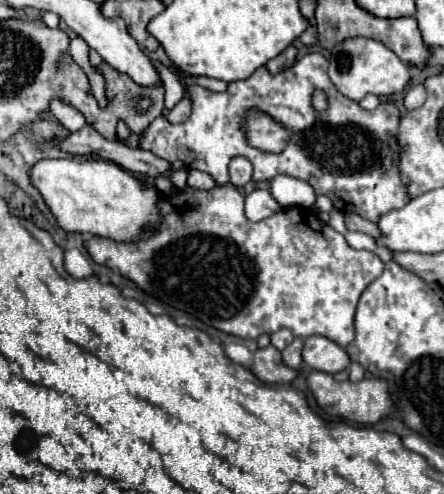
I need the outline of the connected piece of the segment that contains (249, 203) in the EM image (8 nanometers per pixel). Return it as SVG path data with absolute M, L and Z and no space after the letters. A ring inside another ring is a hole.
M258 188L244 198L244 214L252 222L260 222L278 210L282 210L280 204L272 198L266 188Z

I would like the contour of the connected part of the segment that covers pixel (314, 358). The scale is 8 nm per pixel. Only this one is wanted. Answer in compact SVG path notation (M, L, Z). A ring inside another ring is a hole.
M308 336L304 340L302 360L310 368L326 374L336 374L350 364L346 350L324 336Z

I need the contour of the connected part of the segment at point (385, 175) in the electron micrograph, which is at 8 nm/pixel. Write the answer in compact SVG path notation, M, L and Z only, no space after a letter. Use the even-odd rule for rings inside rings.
M310 52L298 58L292 68L278 74L270 74L262 66L250 78L230 82L226 92L210 92L198 84L188 84L186 94L192 102L190 118L184 124L170 124L164 116L156 118L146 138L142 138L142 148L168 162L180 160L186 168L208 172L216 184L228 184L230 158L244 156L254 166L256 182L268 182L278 174L286 174L308 182L316 194L328 196L340 212L356 212L366 220L378 222L378 214L386 214L386 210L396 210L410 202L398 174L400 144L396 132L400 112L390 102L382 102L374 110L364 110L358 102L338 94L326 74L326 62L320 52ZM314 90L328 94L328 110L318 112L312 108L310 98ZM256 106L286 124L292 132L292 140L284 152L268 154L246 142L242 134L242 114L246 108Z

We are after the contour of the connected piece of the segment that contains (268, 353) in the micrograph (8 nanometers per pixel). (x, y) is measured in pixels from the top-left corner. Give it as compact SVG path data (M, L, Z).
M274 346L258 348L254 352L254 364L250 366L250 372L258 380L270 382L270 384L282 384L282 382L286 384L298 376L296 370L282 366L282 354L278 350L274 350Z

